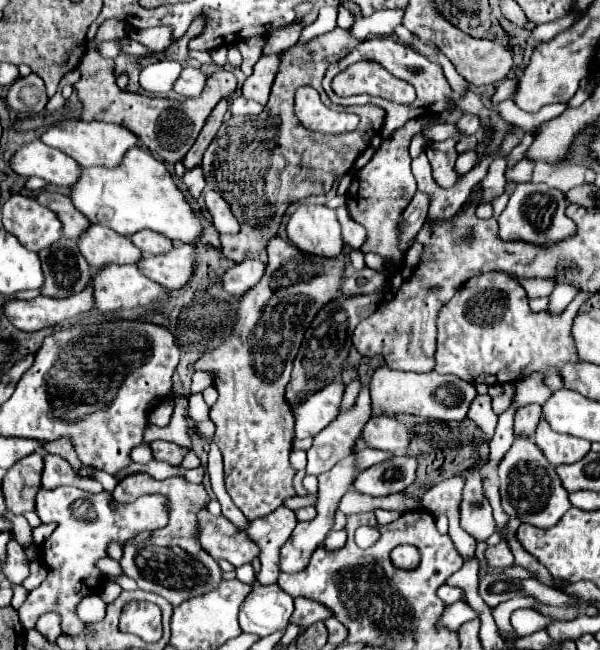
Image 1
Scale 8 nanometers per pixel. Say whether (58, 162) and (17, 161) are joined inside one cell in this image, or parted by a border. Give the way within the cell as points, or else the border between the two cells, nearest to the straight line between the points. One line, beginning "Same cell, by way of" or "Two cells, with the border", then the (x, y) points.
Same cell, by way of (57, 163)

